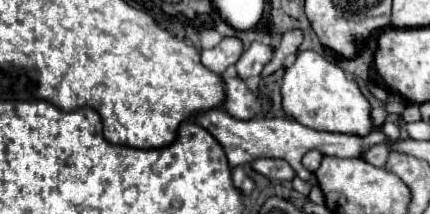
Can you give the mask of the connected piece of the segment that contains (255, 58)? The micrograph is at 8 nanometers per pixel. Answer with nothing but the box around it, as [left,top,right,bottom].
[235,42,273,80]

